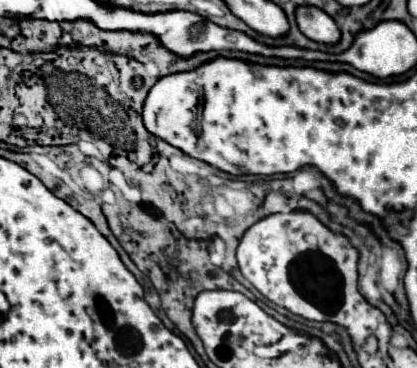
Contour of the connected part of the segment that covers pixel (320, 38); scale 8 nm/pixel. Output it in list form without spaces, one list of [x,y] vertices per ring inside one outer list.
[[[298,7],[296,21],[300,31],[316,43],[336,45],[340,39],[340,31],[334,19],[330,19],[330,15],[326,15],[318,7]]]

